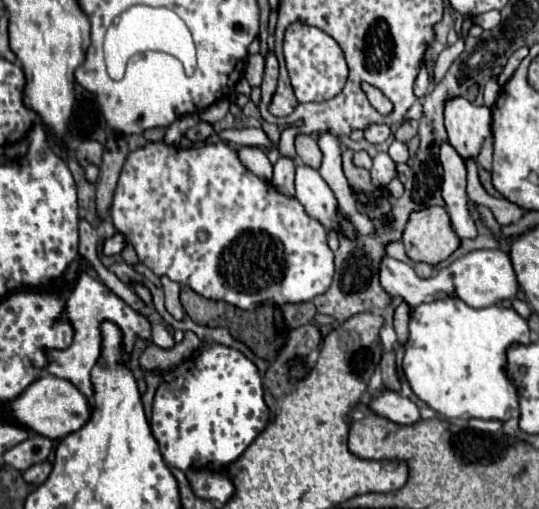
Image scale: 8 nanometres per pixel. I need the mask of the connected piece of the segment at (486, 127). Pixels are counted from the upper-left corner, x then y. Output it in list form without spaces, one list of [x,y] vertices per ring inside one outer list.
[[[455,98],[455,100],[447,102],[447,106],[445,106],[445,128],[449,134],[449,144],[457,150],[457,154],[463,160],[469,160],[469,158],[475,160],[481,152],[485,138],[491,134],[491,110],[479,108],[465,98]]]

